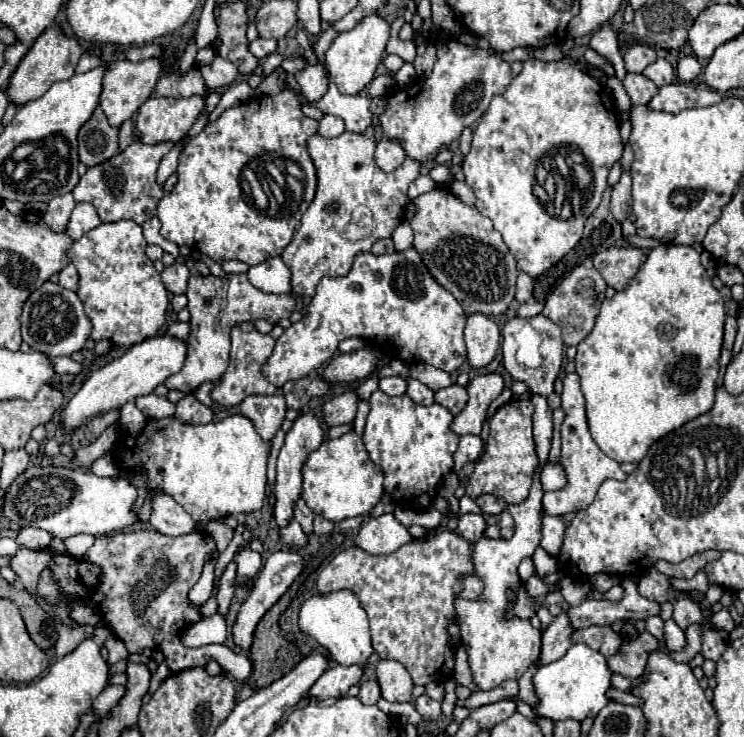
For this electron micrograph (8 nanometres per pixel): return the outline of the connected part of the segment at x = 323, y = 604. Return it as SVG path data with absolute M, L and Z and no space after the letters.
M349 588L327 592L327 594L315 594L307 598L299 610L299 628L305 634L313 636L321 646L325 646L337 664L363 666L367 658L373 654L367 612L363 610L357 594Z

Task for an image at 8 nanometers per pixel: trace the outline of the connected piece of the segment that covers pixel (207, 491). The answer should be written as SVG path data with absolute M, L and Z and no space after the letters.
M243 414L227 416L221 422L209 422L203 426L183 424L175 418L163 420L149 420L143 432L137 438L125 436L125 444L117 444L115 462L121 468L139 470L145 468L149 474L149 488L163 488L169 496L177 500L197 522L207 524L209 520L223 518L229 514L241 512L255 512L261 510L265 502L265 484L267 484L267 456L271 450L271 442L263 440L249 418Z

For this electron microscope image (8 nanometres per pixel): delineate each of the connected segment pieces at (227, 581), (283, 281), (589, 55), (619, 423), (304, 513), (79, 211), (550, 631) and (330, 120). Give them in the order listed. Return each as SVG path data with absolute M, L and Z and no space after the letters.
M231 560L221 576L221 584L219 584L219 592L217 592L217 612L225 618L227 612L229 612L229 604L233 600L233 594L235 594L235 588L237 588L237 564Z
M269 258L257 266L253 266L249 272L249 282L263 292L273 294L289 294L291 292L291 270L285 266L285 262L277 258Z
M589 48L589 50L583 54L583 58L587 60L589 64L595 64L595 66L599 66L601 70L605 70L605 74L607 74L607 76L615 76L613 66L611 66L611 64L601 56L601 54L597 54L595 50L591 50L591 48Z
M661 244L659 248L651 250L647 256L647 262L639 268L633 282L623 290L615 292L613 298L605 298L601 302L601 310L595 318L595 326L589 332L589 336L579 342L577 356L575 356L575 372L581 380L581 392L587 400L587 420L593 440L599 444L599 448L611 456L617 462L641 462L653 442L657 442L661 436L673 432L675 428L681 428L689 420L709 412L715 402L715 380L719 376L719 354L721 354L725 323L725 304L721 294L713 288L711 280L705 274L705 268L701 266L699 252L691 246L675 246L675 244Z
M299 498L295 504L295 520L301 524L305 534L313 532L313 518L315 518L315 514L311 512L311 508L305 504L303 498Z
M77 204L73 214L71 214L69 226L67 226L67 234L71 238L81 238L83 234L97 228L99 224L101 224L101 220L99 220L93 204Z
M561 612L551 626L543 632L543 646L541 646L541 666L559 660L567 648L571 646L571 636L573 636L573 628L569 624L569 616L567 612Z
M323 116L319 120L319 134L325 136L325 138L335 138L335 136L341 136L345 132L345 122L337 116Z

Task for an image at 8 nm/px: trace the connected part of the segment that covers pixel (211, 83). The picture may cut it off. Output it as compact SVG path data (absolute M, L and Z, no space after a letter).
M219 54L213 58L211 64L207 66L201 66L199 68L203 80L205 80L205 86L209 90L221 90L225 86L229 86L231 82L235 82L237 78L237 66L225 58L221 58Z

